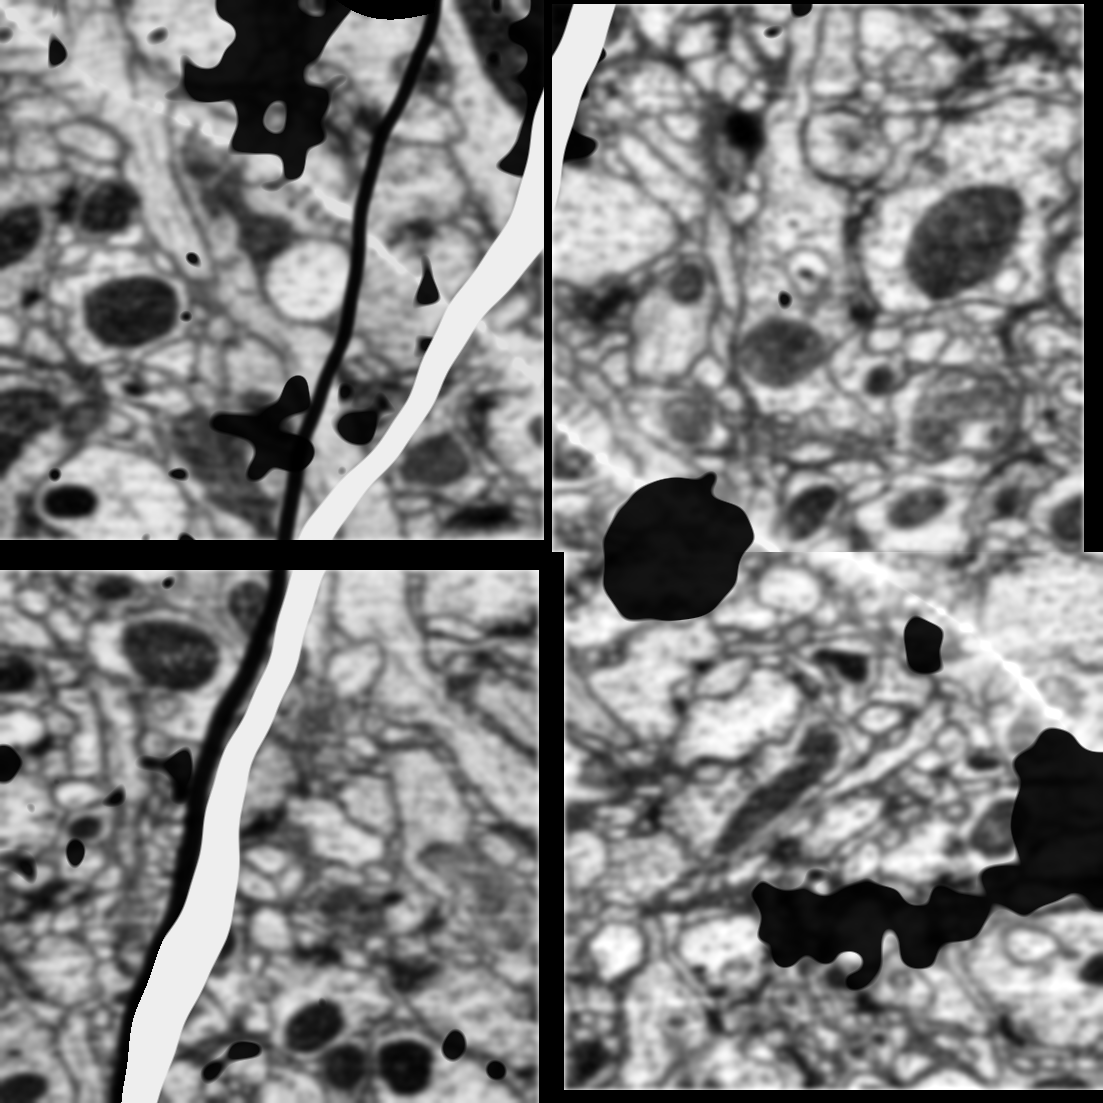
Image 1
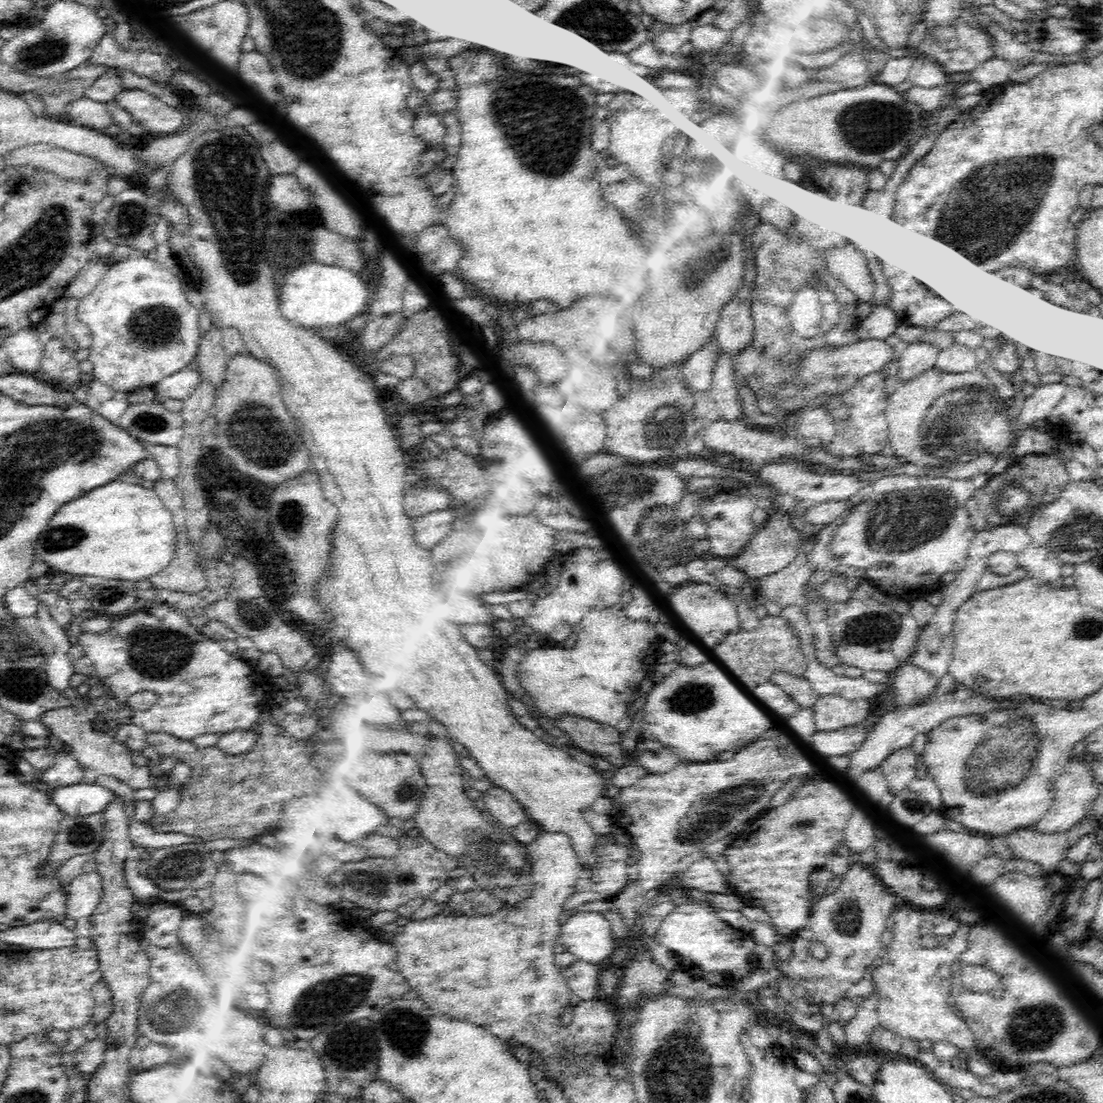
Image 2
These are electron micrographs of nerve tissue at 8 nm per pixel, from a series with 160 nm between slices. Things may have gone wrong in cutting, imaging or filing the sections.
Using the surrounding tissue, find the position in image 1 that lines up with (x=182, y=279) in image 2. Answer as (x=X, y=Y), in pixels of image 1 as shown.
(x=166, y=254)

